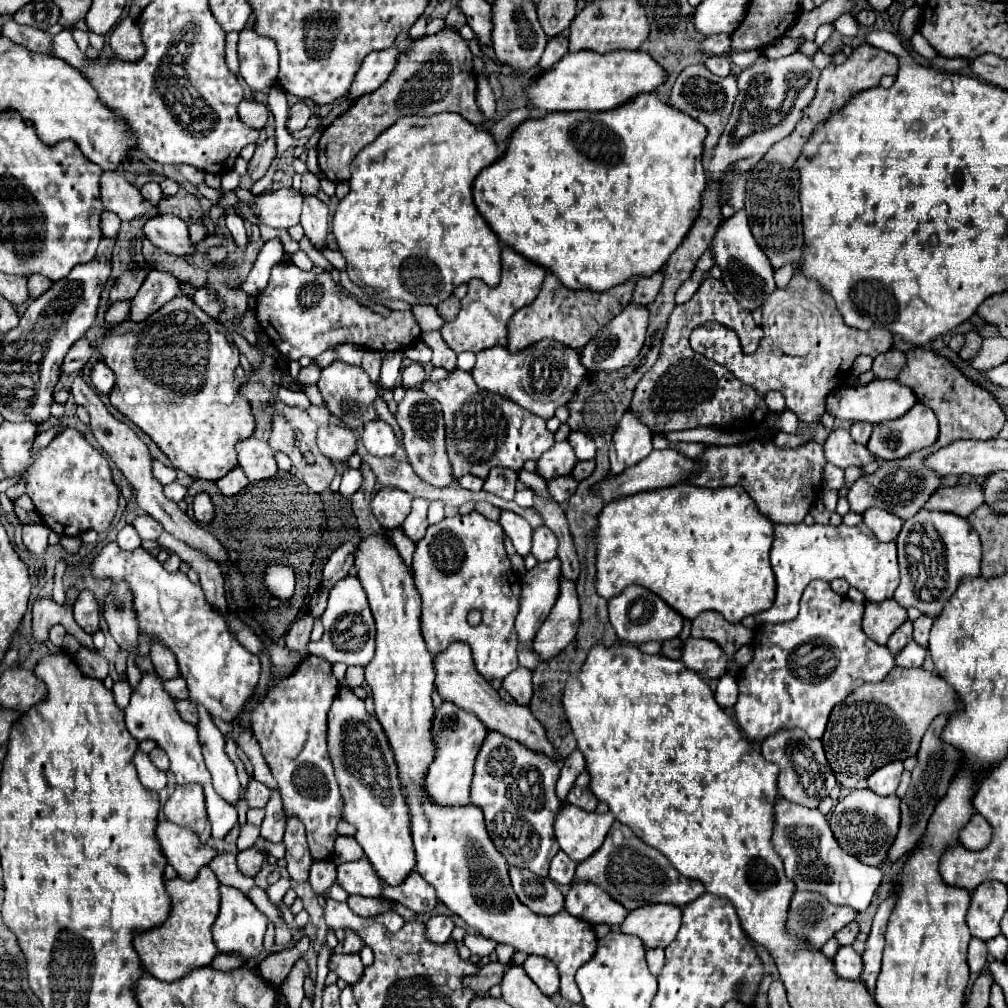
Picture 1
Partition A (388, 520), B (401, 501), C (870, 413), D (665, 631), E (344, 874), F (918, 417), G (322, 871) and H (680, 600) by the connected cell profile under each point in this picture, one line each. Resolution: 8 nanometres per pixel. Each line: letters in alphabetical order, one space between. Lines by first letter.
A B
C
D
E
F
G
H

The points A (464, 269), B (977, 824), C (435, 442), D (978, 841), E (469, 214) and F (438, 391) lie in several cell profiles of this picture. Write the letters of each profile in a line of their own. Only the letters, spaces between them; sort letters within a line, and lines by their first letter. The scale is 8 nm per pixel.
A E
B D
C
F

